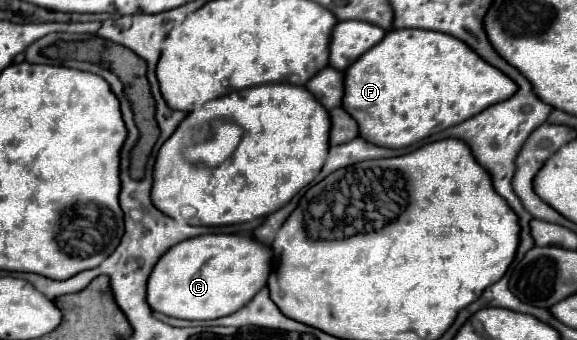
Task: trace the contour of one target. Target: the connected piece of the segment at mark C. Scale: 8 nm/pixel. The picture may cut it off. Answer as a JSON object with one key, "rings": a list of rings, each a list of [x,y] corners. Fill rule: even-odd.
{"rings":[[[202,235],[192,237],[156,263],[148,279],[148,303],[154,311],[178,319],[218,319],[242,309],[268,285],[274,265],[272,247],[246,235]]]}

